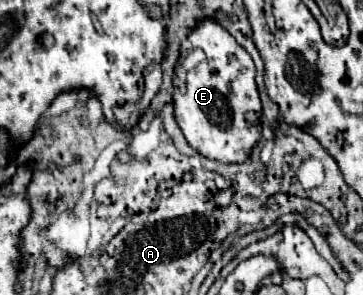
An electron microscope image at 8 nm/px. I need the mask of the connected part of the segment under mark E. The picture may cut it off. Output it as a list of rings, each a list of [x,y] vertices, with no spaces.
[[[203,18],[197,28],[191,30],[187,40],[183,40],[181,52],[191,52],[195,48],[205,52],[205,60],[189,70],[185,78],[175,78],[175,116],[179,128],[183,130],[189,146],[201,156],[223,164],[241,164],[251,156],[255,144],[261,140],[263,106],[255,84],[255,64],[251,56],[235,42],[235,38],[223,26],[219,26],[219,22],[211,22],[211,18]]]

